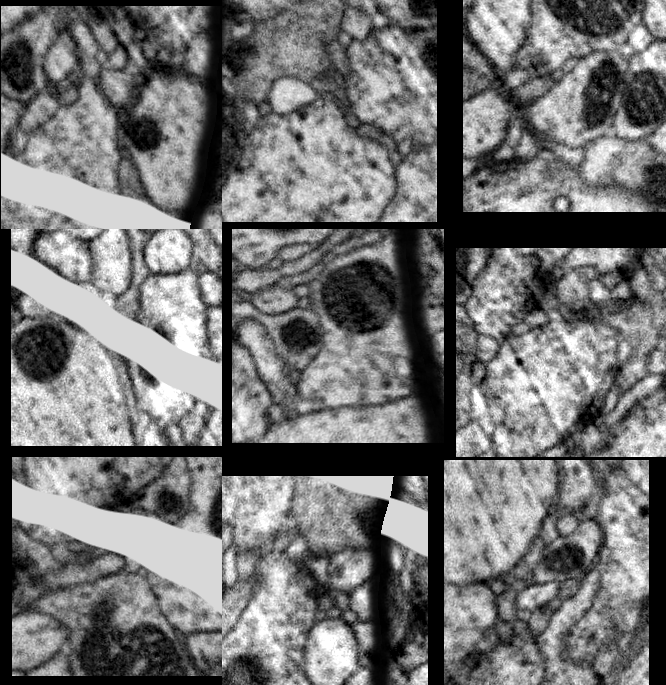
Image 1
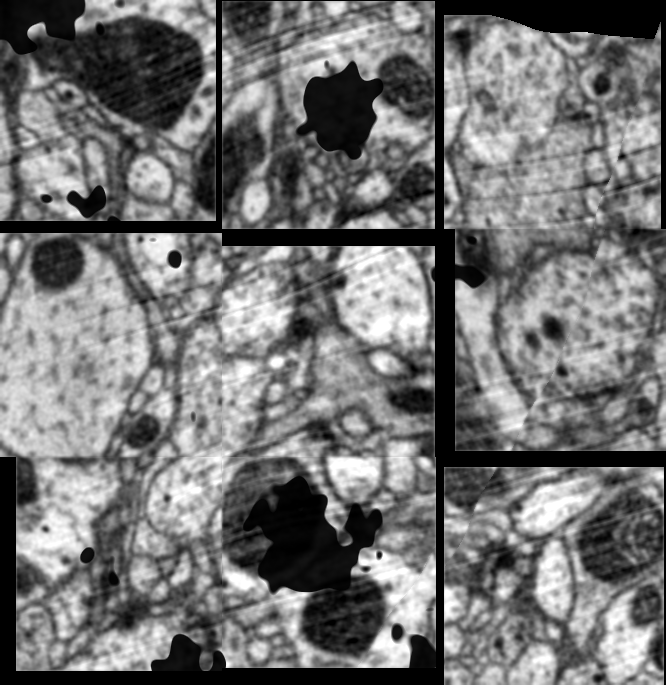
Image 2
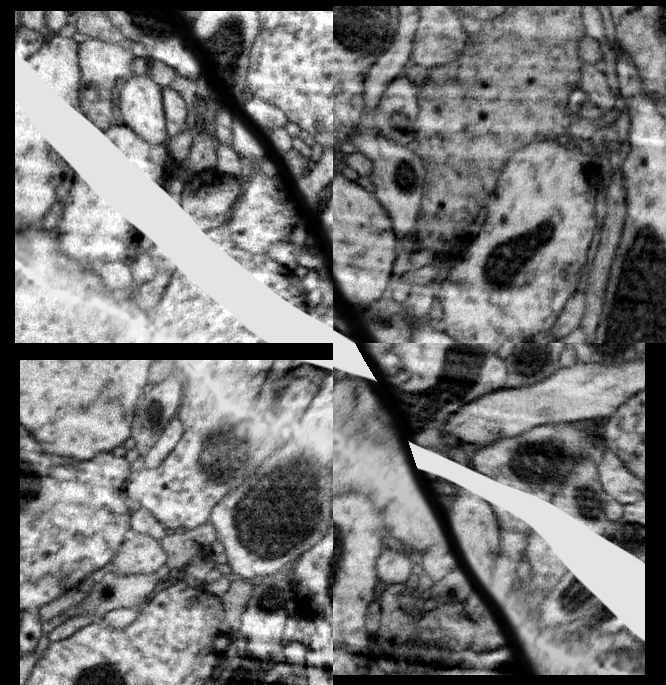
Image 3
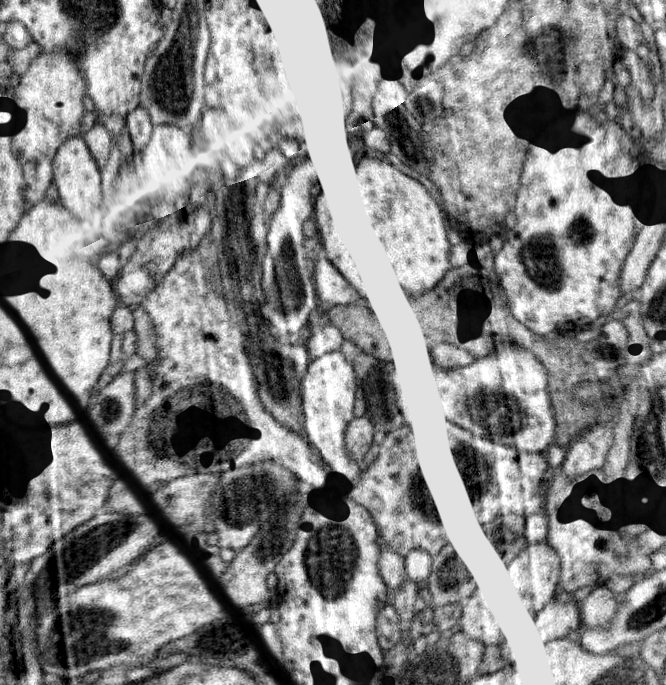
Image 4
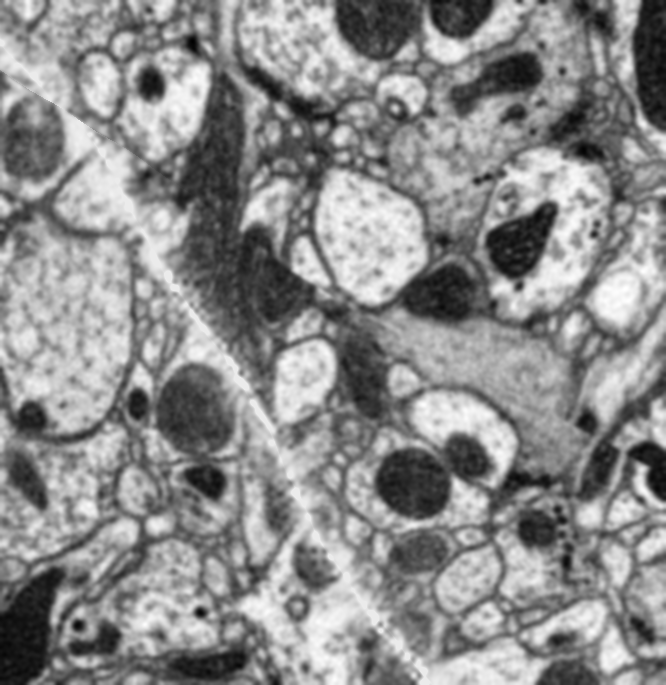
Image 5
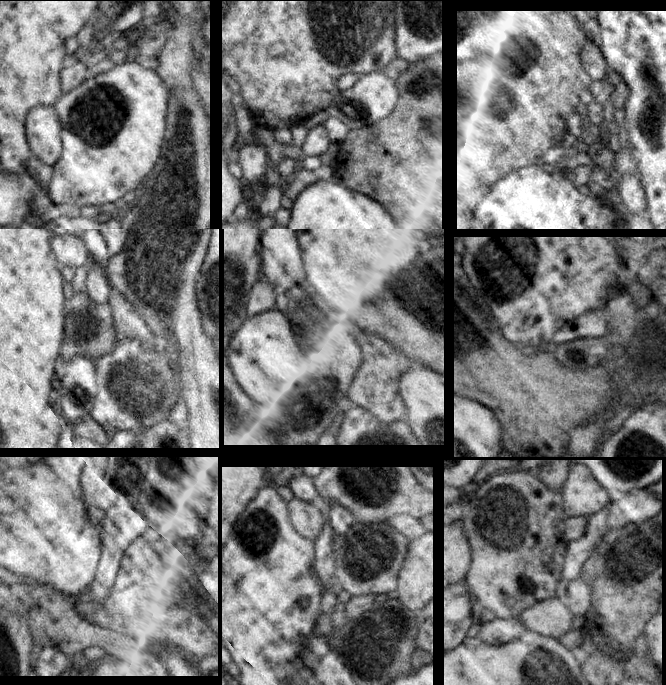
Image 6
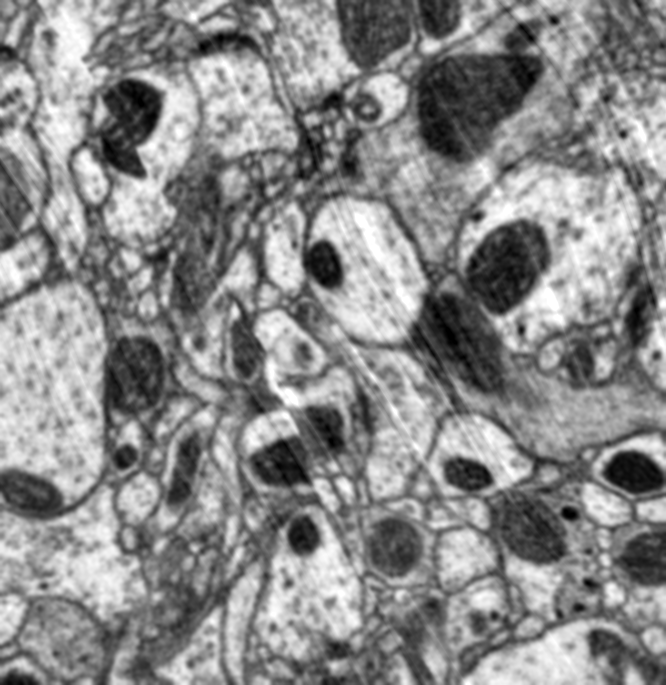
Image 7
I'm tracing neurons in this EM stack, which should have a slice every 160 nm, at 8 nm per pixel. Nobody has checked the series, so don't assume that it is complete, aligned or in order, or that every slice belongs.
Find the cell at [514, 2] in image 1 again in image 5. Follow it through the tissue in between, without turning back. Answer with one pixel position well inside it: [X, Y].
[550, 555]

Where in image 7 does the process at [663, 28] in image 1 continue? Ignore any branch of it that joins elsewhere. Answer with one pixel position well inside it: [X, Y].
[608, 509]

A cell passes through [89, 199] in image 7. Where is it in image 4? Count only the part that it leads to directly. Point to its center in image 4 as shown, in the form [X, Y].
[78, 181]

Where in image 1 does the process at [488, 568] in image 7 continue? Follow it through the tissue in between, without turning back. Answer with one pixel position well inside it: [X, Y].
[473, 129]

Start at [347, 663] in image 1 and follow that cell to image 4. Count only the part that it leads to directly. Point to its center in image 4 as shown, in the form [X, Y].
[329, 405]

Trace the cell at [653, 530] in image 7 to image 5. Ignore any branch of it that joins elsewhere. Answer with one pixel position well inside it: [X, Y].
[662, 591]

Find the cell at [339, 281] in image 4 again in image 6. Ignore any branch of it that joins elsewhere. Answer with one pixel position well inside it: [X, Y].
[284, 267]

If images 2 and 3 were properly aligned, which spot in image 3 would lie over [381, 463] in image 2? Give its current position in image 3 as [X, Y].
[333, 399]

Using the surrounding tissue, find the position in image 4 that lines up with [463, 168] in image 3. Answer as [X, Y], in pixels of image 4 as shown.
[495, 149]

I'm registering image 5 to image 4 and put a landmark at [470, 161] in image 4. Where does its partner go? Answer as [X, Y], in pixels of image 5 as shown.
[448, 168]

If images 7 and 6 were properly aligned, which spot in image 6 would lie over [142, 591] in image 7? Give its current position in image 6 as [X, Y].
[102, 577]

